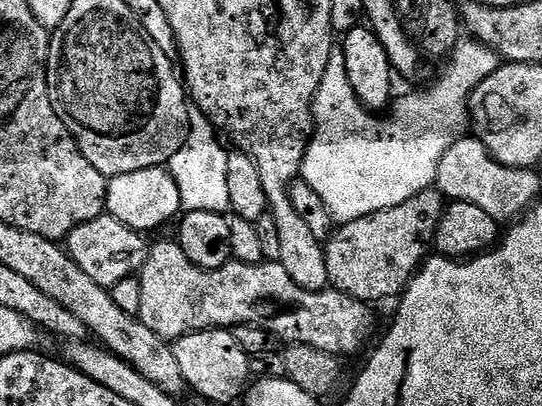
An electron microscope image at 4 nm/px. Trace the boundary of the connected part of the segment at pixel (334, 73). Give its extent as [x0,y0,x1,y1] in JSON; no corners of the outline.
[301,38,501,225]

